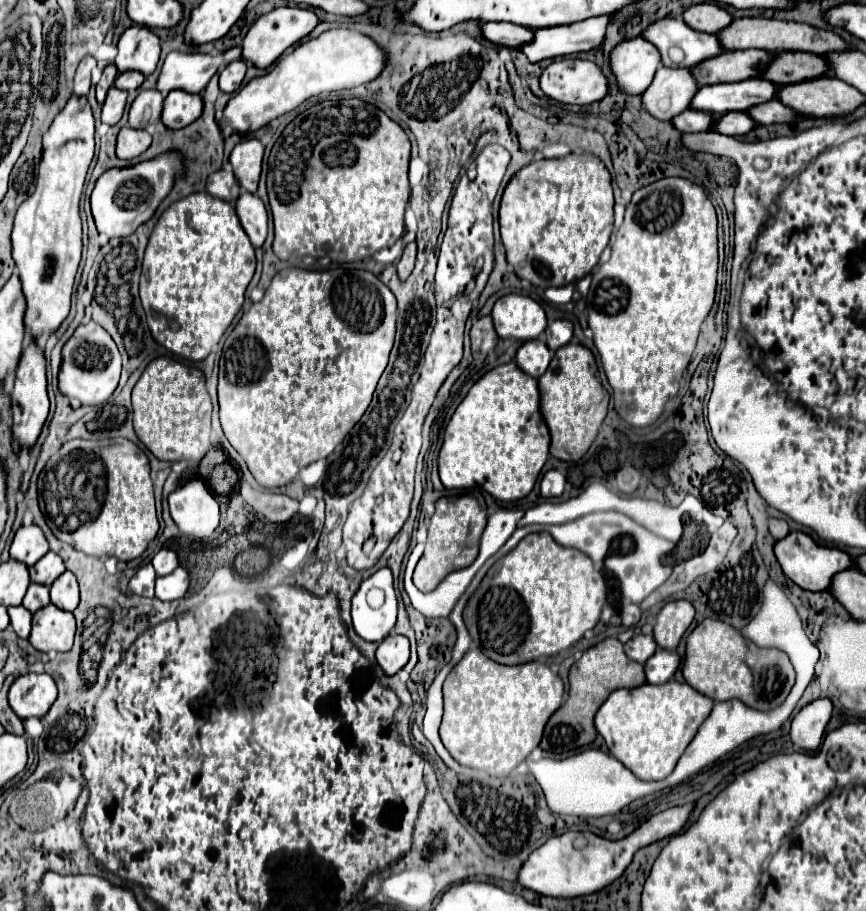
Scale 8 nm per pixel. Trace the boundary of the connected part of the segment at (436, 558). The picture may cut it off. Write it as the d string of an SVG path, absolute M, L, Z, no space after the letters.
M465 493L460 496L440 497L436 501L436 511L430 519L430 527L428 527L428 541L426 541L426 549L422 559L418 561L416 569L414 569L414 585L428 593L432 589L436 589L436 585L452 571L456 569L464 569L468 567L476 555L478 555L478 543L480 543L480 535L482 531L472 531L472 523L474 519L480 515L480 503L472 494Z

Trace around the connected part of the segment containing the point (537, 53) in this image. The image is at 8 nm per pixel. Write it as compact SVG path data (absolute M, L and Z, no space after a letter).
M604 15L604 17L590 17L564 27L556 25L556 27L534 29L532 41L522 43L518 51L524 53L532 63L580 51L590 51L602 43L608 21L610 19Z

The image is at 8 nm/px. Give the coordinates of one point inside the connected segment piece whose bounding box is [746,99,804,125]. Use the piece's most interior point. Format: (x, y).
(770, 112)

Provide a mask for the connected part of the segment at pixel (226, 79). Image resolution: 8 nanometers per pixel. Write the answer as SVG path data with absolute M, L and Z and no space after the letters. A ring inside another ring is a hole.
M242 59L232 61L232 65L228 65L228 67L220 73L220 89L222 89L224 93L234 93L234 91L238 91L240 85L242 85L244 73L246 73L244 61L242 61Z

